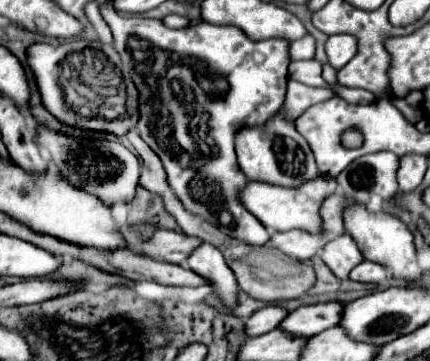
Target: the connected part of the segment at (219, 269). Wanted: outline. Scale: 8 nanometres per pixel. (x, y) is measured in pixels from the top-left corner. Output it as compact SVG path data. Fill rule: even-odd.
M201 243L191 257L187 259L189 267L195 269L195 273L199 273L201 277L207 277L211 281L211 285L215 287L217 295L223 299L225 305L235 305L237 303L237 283L235 277L231 273L231 269L227 267L223 255L219 253L219 249L215 249L209 243Z

